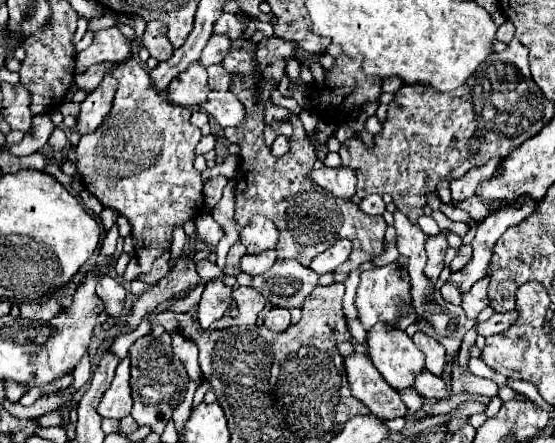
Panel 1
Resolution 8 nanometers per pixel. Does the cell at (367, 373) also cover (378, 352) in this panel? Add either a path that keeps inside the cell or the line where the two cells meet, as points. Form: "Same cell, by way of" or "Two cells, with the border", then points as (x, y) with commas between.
Two cells, with the border (368, 356), (373, 366), (377, 368), (379, 374), (385, 379), (385, 382), (391, 388), (400, 392)

